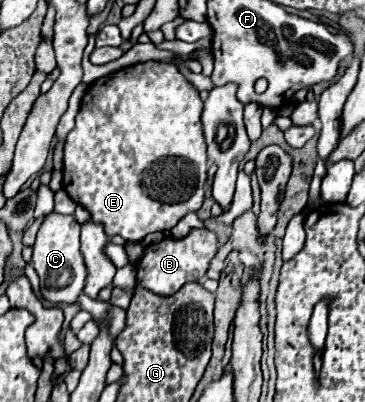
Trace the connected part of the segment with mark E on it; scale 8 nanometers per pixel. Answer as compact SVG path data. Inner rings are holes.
M145 61L137 63L125 69L119 69L107 77L97 79L95 83L89 85L83 105L75 117L75 127L69 131L67 141L65 141L65 157L63 157L63 189L69 193L69 197L85 207L91 213L91 219L95 223L101 223L105 227L105 233L109 237L121 235L127 241L141 241L147 233L155 231L167 231L177 225L177 221L187 215L189 211L197 211L203 203L205 195L205 179L207 179L207 155L205 155L205 137L203 137L203 127L201 127L201 111L203 111L203 101L199 97L199 91L181 75L175 63L171 61Z

